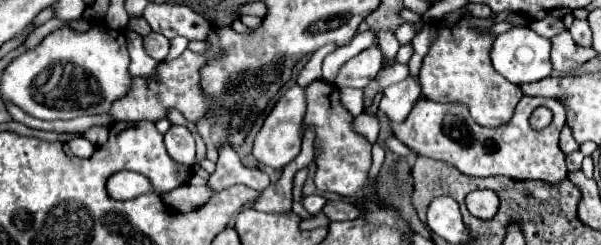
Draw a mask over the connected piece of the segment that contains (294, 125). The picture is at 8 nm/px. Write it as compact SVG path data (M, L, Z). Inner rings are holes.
M293 86L265 118L263 128L259 130L253 146L253 156L275 170L283 170L299 152L301 152L301 134L303 134L303 116L305 116L305 90Z

